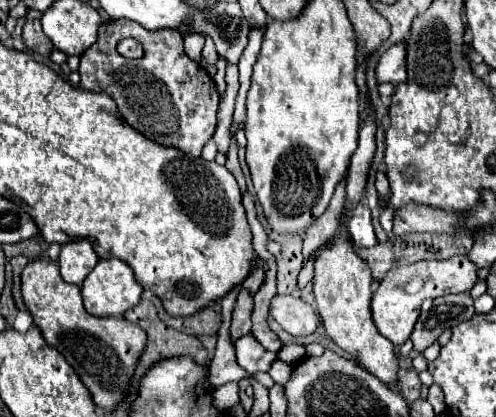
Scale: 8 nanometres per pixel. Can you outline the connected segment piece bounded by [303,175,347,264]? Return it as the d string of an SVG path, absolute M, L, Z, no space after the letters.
M346 178L341 180L337 185L335 192L329 202L327 214L323 214L323 218L319 218L319 222L315 222L315 226L311 226L305 232L305 240L303 240L303 264L309 262L309 256L313 250L317 250L321 244L325 244L329 238L333 238L339 230L339 216L343 212L345 201Z

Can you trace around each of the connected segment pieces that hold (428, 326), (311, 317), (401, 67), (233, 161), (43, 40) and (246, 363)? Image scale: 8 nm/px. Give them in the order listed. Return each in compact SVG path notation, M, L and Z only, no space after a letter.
M449 294L433 300L433 308L427 312L423 322L417 322L411 342L415 352L423 352L435 342L447 328L469 320L475 314L473 298L467 294Z
M273 296L269 314L283 326L285 332L293 336L305 336L317 328L317 314L313 306L297 296Z
M395 44L391 46L377 64L377 80L379 82L391 82L391 84L399 84L399 82L407 82L407 48L405 44Z
M235 142L231 144L231 150L229 150L227 154L227 160L225 165L235 177L240 187L241 193L244 194L246 191L246 181L238 160L238 150L237 144L235 144Z
M27 20L25 22L25 26L23 26L23 42L31 52L37 52L37 54L41 54L45 58L49 58L49 54L53 50L53 44L43 34L43 30L39 26L39 20Z
M247 334L247 336L241 336L237 338L235 342L235 350L237 350L237 364L247 370L249 374L255 374L255 372L267 372L271 362L277 358L273 352L265 350L253 334Z

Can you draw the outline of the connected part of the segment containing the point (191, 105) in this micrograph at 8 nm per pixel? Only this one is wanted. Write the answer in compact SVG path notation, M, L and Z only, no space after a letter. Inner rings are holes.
M131 20L101 24L97 42L81 54L79 74L83 90L109 94L117 104L119 118L161 146L171 146L197 158L215 132L219 104L215 82L185 54L183 36L173 28L147 30ZM123 38L141 42L143 56L139 60L127 60L117 52L117 44Z

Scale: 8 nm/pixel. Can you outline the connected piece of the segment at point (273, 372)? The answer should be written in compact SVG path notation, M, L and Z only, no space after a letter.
M276 359L268 373L277 384L284 387L291 377L291 370L291 365Z

